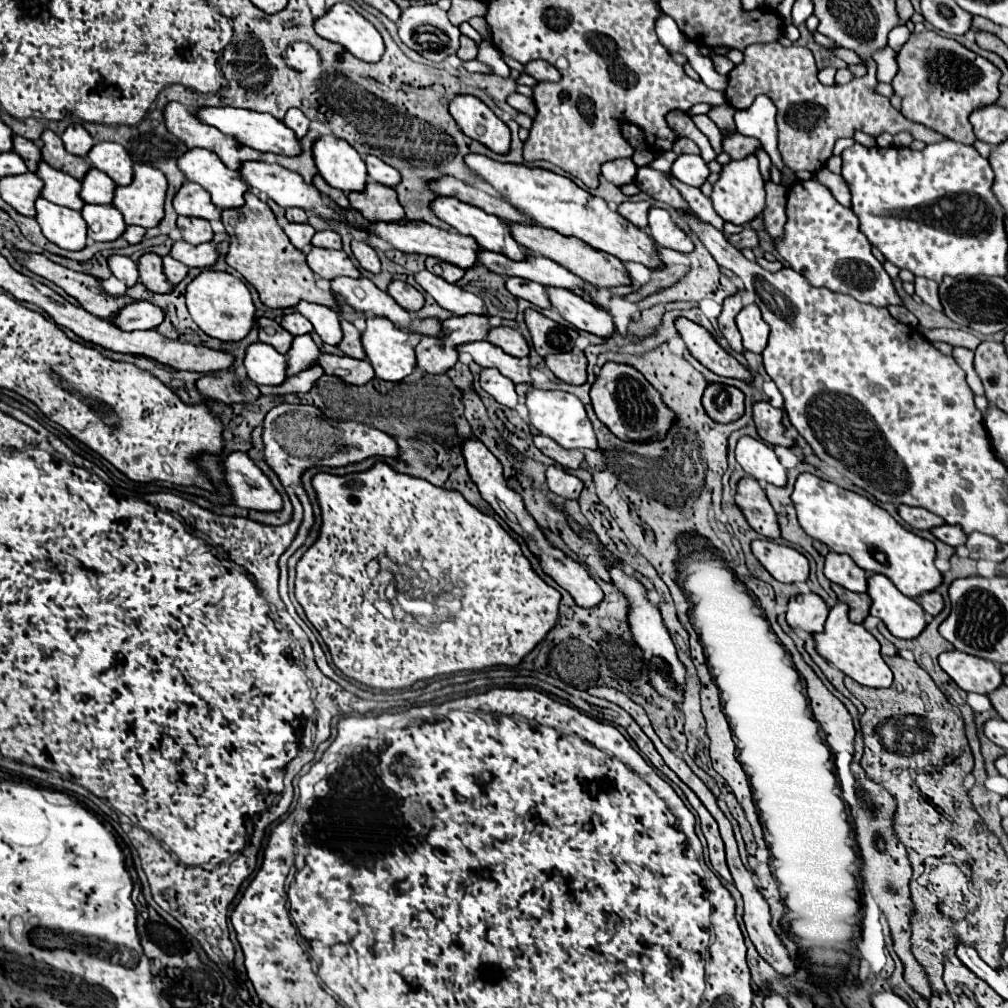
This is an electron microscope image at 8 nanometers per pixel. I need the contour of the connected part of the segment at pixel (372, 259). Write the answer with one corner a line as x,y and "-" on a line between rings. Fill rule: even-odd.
351,241
351,249
353,249
353,255
361,263
363,269
367,269
371,273
379,273
381,271
381,263
379,263
377,251
373,247
369,247
363,241

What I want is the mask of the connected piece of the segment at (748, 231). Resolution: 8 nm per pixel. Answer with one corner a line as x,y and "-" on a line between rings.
745,225
739,235
731,235
729,237
729,243
733,243
737,249
743,249
743,247
753,249
753,247
759,247
759,237
749,225

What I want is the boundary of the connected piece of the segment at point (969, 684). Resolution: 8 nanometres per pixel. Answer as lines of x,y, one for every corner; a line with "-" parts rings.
949,651
939,655
941,669
963,689
975,693
991,693
1003,683
999,667
987,659
971,657
963,651

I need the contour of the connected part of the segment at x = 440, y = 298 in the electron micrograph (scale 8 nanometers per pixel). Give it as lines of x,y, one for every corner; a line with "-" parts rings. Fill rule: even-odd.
427,269
417,273
415,279
443,309
451,311
453,315
469,315
469,313
487,315
485,303
483,303
481,297
477,297
477,295
469,293
469,291
463,291
457,285
447,283
445,279
429,273

